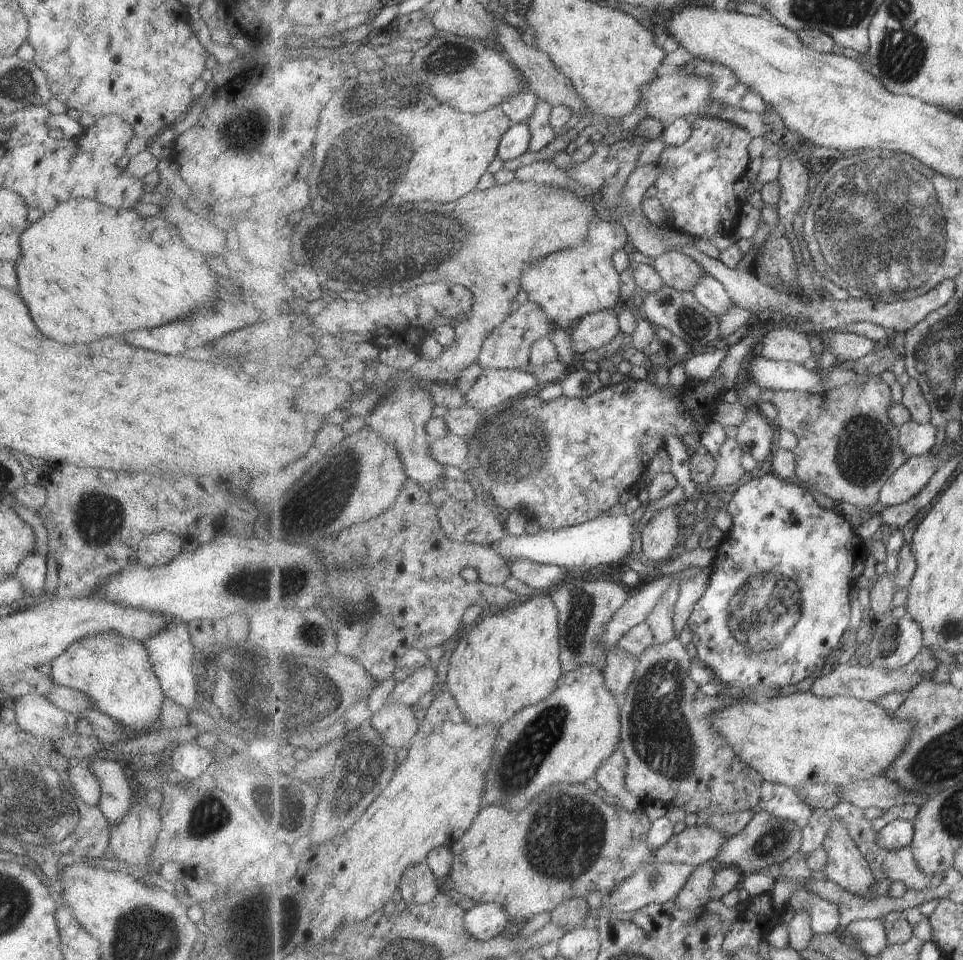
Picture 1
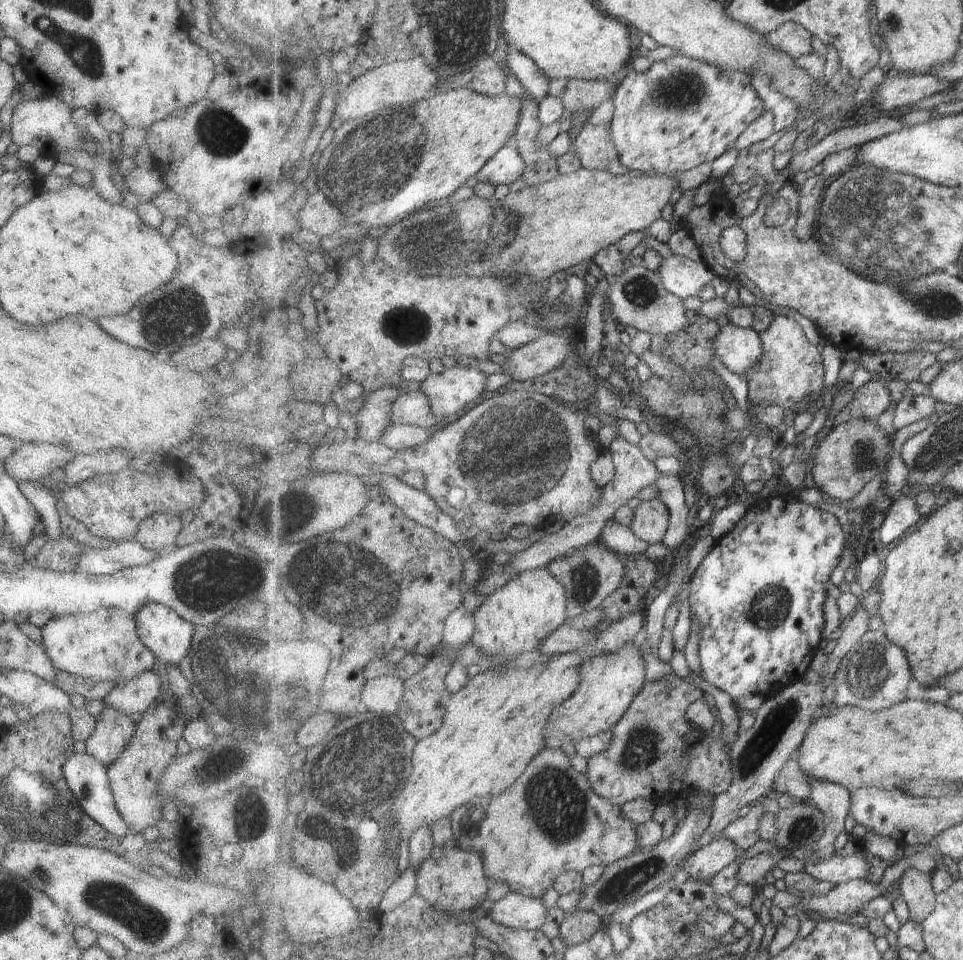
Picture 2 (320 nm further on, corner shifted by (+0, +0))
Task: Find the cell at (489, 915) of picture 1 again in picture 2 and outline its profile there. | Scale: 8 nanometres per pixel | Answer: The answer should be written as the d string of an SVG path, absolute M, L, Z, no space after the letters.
M510 893L496 901L490 912L495 924L511 929L539 931L547 920L547 908L541 899Z

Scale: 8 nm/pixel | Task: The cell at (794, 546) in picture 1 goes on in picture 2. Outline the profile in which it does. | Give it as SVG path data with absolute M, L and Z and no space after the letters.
M789 494L772 495L766 499L757 500L750 508L749 512L735 524L733 530L715 540L715 544L708 555L702 560L698 569L694 572L693 582L691 582L691 594L689 594L689 604L695 625L699 632L698 656L699 670L703 679L721 691L727 693L733 701L747 695L773 695L783 690L783 686L789 687L803 680L803 676L810 669L811 662L818 652L819 643L823 638L823 626L825 626L825 598L827 588L825 584L829 582L833 570L843 556L845 550L845 532L839 524L839 520L833 514L825 512L817 506L805 504L799 498Z

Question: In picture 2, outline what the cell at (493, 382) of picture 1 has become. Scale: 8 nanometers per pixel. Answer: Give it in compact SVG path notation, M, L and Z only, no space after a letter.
M472 364L466 368L459 365L442 373L431 373L422 382L422 391L429 397L432 413L449 421L487 396L487 376Z

